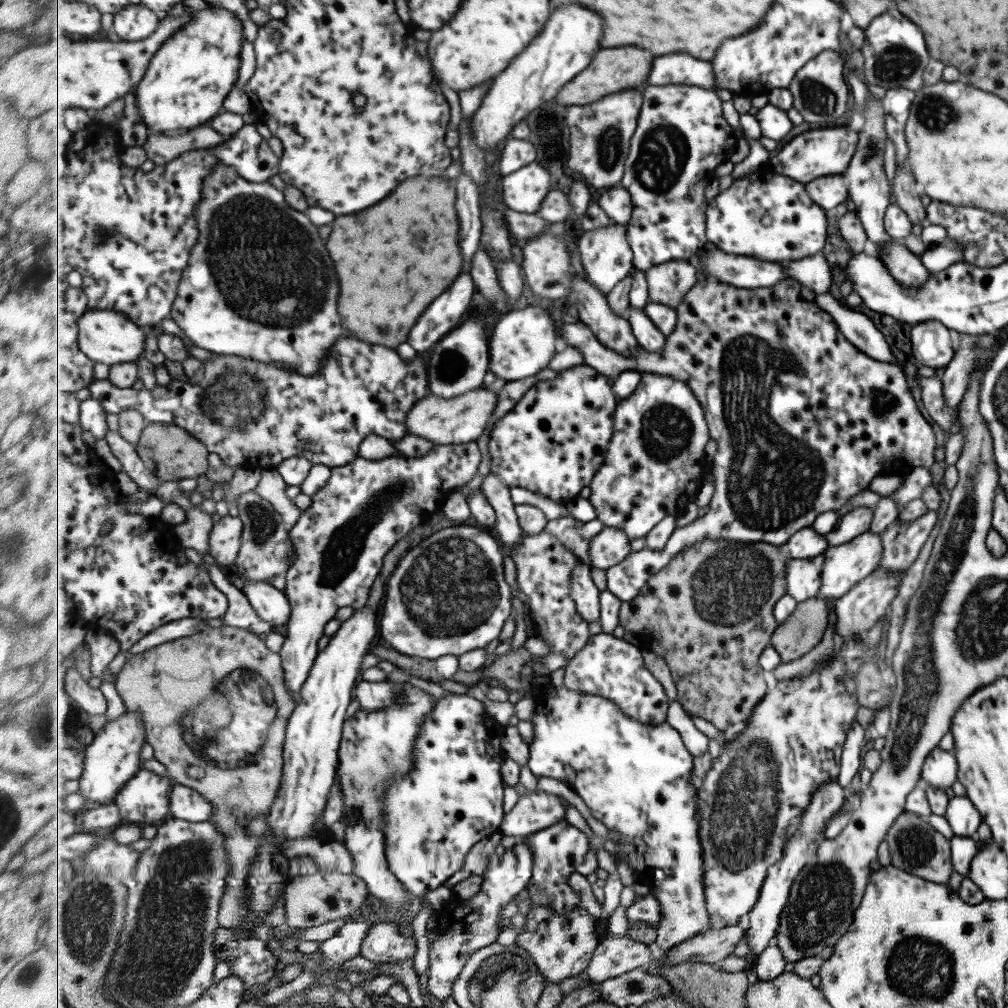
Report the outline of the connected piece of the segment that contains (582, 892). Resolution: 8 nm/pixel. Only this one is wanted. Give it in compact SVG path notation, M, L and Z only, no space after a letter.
M577 870L570 876L570 885L581 897L579 906L568 916L544 907L532 904L532 909L526 918L526 929L518 934L516 944L526 948L540 968L546 982L559 984L565 978L581 975L590 966L597 947L607 938L608 920L605 917L603 904L597 902L591 884L583 870Z

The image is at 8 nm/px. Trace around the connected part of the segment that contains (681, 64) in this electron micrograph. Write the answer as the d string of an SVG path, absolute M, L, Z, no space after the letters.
M687 52L657 58L649 84L655 84L655 86L687 84L717 89L714 64L697 60Z

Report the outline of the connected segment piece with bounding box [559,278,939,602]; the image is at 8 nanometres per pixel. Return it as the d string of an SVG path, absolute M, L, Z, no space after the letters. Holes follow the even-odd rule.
M707 278L699 281L689 291L685 301L677 306L678 321L673 334L667 337L664 352L653 353L640 347L630 356L619 354L607 348L595 336L590 325L581 320L564 323L563 329L559 330L564 338L560 339L561 347L578 348L585 355L587 365L598 369L611 380L628 370L659 373L685 380L702 401L711 439L718 446L711 468L716 477L713 481L715 492L708 512L685 527L677 527L662 549L645 547L640 551L631 551L624 562L608 568L607 589L617 598L627 602L633 600L646 586L650 576L669 566L687 547L698 546L702 540L768 542L779 547L787 544L797 531L813 525L822 512L837 511L851 496L867 489L871 479L877 475L905 476L914 468L928 469L933 464L939 434L918 411L901 368L894 362L879 362L851 345L839 332L830 314L819 310L815 304L801 298L801 283L794 278L765 288L739 288ZM783 372L807 378L807 382L801 382L801 388L809 390L809 418L805 392L791 388L791 398L783 396L785 388L779 382Z

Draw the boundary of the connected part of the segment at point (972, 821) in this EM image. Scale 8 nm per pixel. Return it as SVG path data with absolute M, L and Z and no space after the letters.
M949 796L944 812L953 835L975 837L977 826L982 821L982 816L965 796Z

